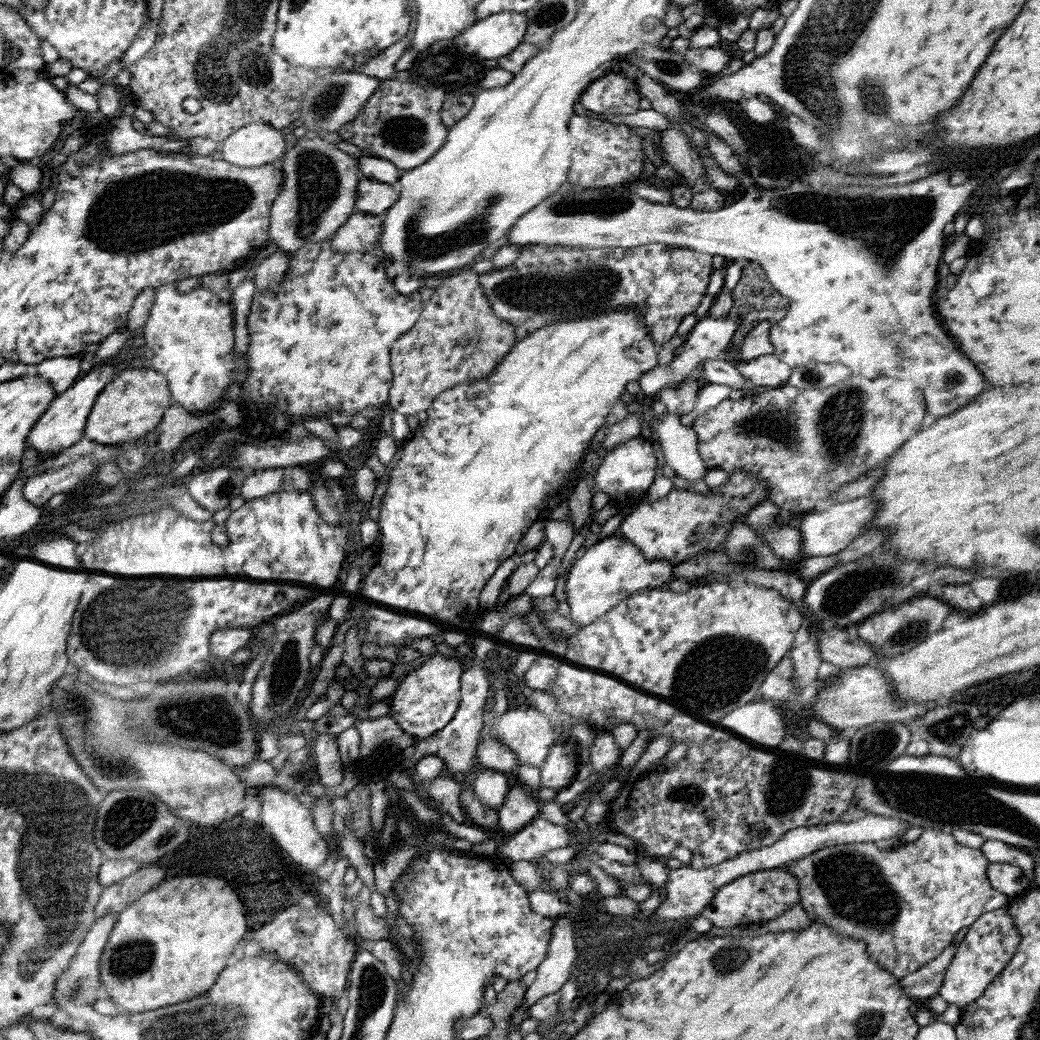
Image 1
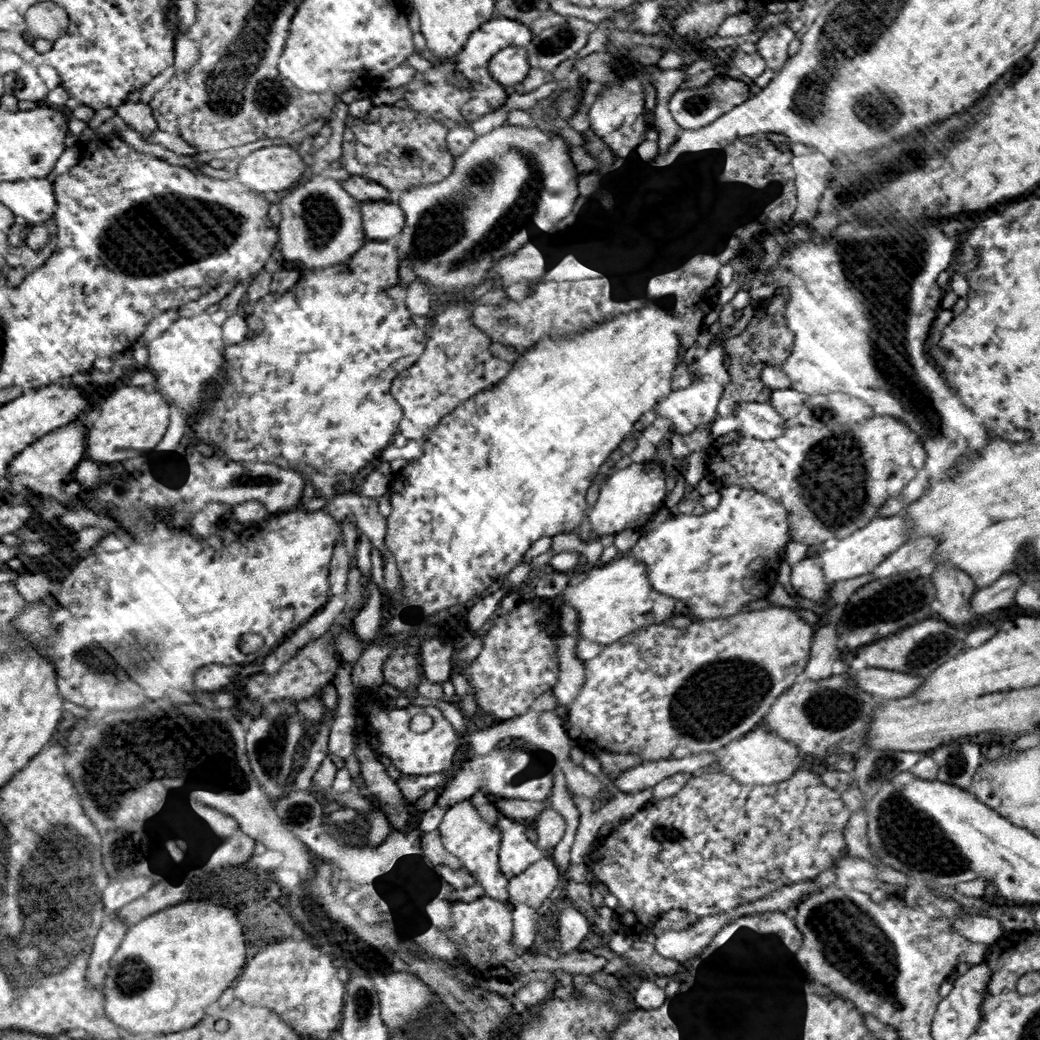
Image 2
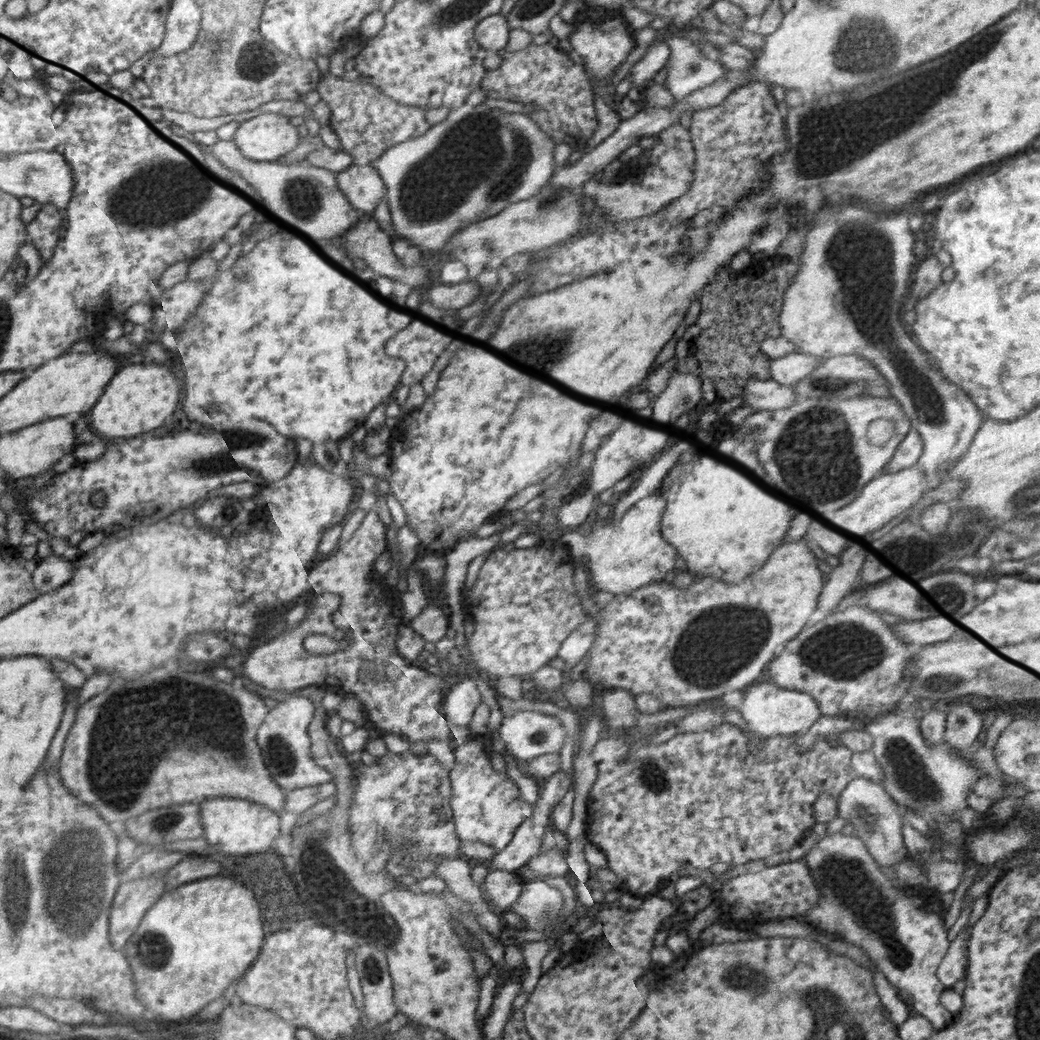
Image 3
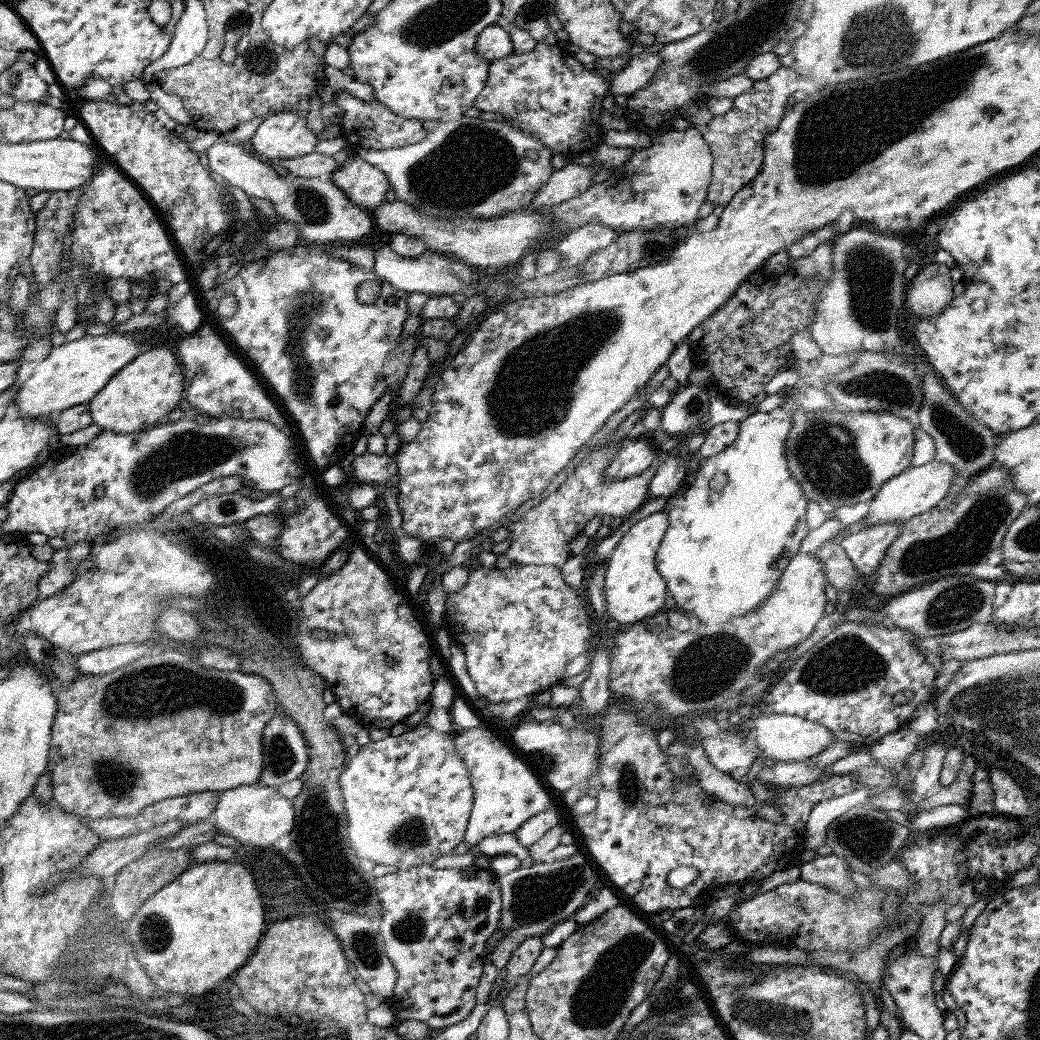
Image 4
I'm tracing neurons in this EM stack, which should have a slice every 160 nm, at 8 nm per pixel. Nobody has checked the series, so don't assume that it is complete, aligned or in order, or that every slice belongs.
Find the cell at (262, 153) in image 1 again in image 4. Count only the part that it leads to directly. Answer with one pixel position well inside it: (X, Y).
(282, 137)

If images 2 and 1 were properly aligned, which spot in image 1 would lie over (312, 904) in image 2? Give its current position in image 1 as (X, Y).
(318, 871)

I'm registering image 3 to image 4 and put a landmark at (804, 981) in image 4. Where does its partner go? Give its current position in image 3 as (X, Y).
(810, 960)

